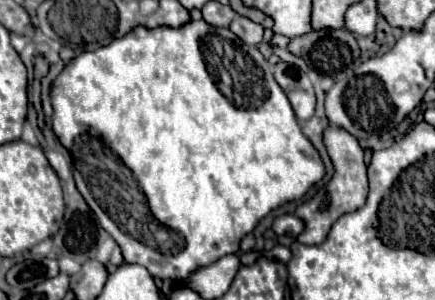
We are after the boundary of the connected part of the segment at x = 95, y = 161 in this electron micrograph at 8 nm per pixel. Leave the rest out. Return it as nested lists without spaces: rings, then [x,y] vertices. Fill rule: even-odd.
[[[203,19],[201,21],[189,21],[181,27],[159,25],[155,29],[149,29],[149,27],[139,25],[139,27],[131,29],[125,37],[113,39],[105,47],[79,53],[55,77],[53,87],[51,87],[51,105],[53,105],[53,117],[51,117],[53,119],[53,131],[59,137],[59,141],[67,147],[67,151],[71,153],[71,157],[75,161],[73,163],[73,175],[75,175],[75,183],[77,183],[79,193],[83,195],[87,205],[97,215],[101,227],[109,235],[113,235],[113,239],[119,243],[125,261],[147,267],[147,271],[153,277],[159,277],[159,279],[183,281],[191,273],[195,273],[197,269],[211,265],[211,263],[215,263],[217,259],[221,259],[229,253],[237,253],[241,237],[251,233],[255,229],[255,225],[271,209],[277,209],[279,205],[283,205],[287,201],[301,199],[307,193],[307,189],[313,183],[317,183],[319,179],[323,179],[323,175],[325,175],[319,153],[315,151],[311,141],[301,133],[299,121],[293,113],[293,107],[291,107],[287,95],[283,93],[283,89],[273,79],[273,73],[269,69],[267,59],[255,47],[245,45],[229,29],[207,25]],[[119,229],[123,233],[131,235],[133,239],[119,239]],[[173,229],[179,231],[185,237],[185,247],[183,247],[183,251],[179,251],[179,255],[175,255],[175,231]]]

